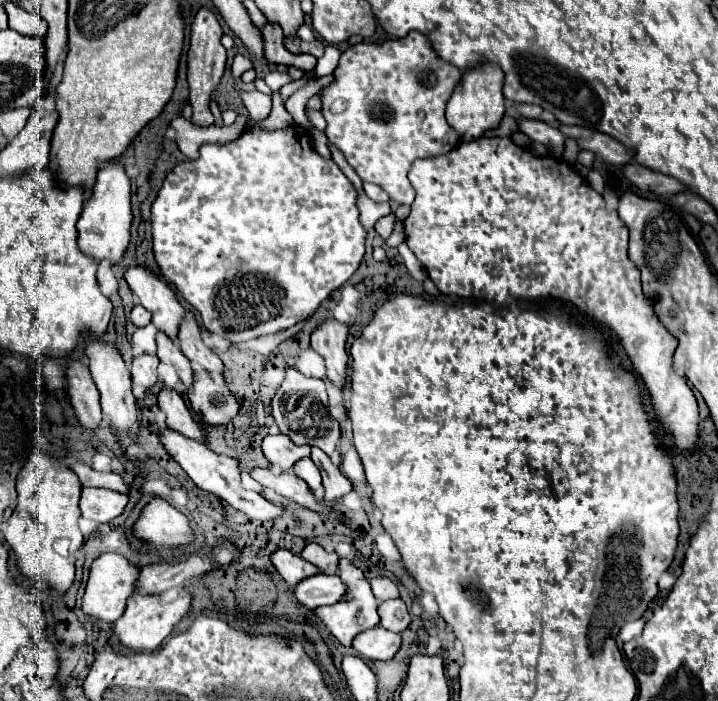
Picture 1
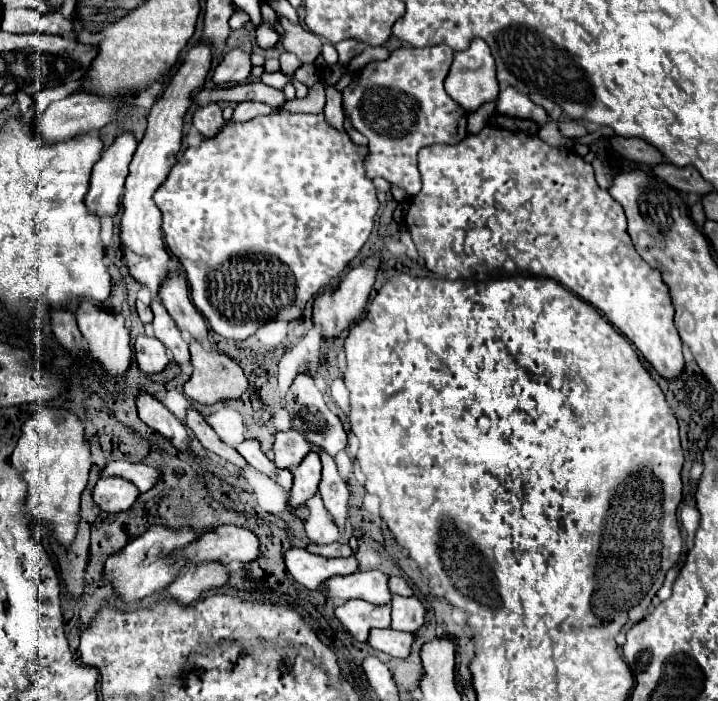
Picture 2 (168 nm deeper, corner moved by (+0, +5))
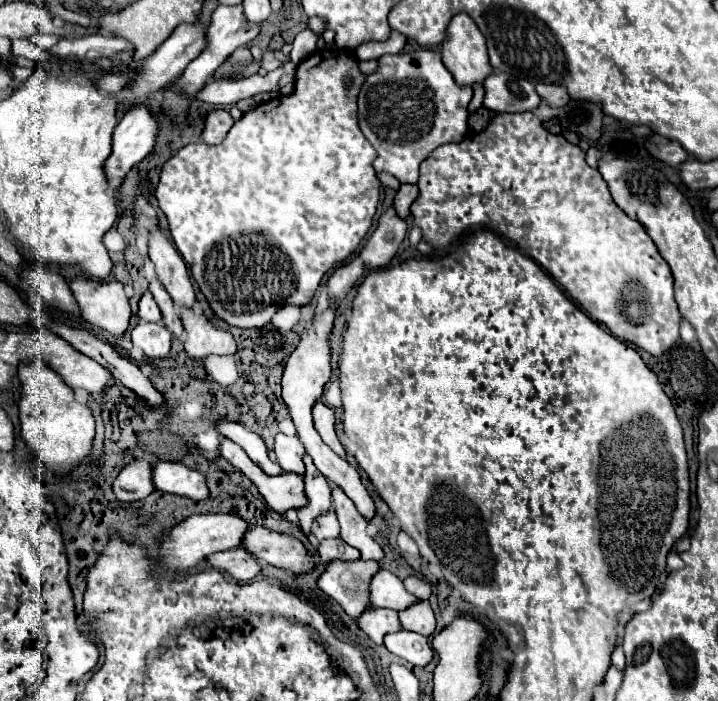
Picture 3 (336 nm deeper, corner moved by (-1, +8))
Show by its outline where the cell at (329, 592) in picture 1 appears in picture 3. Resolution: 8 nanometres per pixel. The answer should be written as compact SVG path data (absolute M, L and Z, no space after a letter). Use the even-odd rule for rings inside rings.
M380 569L372 583L370 583L370 599L374 607L386 607L386 609L394 609L394 611L404 611L406 607L412 607L414 603L418 603L420 599L414 599L414 595L410 595L402 581L386 571Z

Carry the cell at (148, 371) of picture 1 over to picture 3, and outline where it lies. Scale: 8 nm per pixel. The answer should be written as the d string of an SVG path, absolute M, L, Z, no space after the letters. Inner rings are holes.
M138 323L132 329L132 343L150 359L162 359L170 351L172 333L162 323Z

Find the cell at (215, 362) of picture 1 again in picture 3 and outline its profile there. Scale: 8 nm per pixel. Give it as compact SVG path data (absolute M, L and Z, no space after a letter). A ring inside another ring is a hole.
M154 229L148 233L148 255L156 263L156 275L174 299L176 305L182 307L192 307L196 297L194 297L194 287L188 275L188 267L174 247L170 235L166 235L160 229Z

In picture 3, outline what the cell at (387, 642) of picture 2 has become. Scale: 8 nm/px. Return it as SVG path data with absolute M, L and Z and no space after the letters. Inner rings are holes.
M398 631L390 633L384 639L384 645L390 653L410 661L416 667L426 667L434 659L434 649L430 647L428 639L424 635L412 633L412 631Z

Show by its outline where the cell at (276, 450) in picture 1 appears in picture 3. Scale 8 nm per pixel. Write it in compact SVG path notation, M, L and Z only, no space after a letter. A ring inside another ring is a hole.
M278 433L276 435L276 447L274 447L274 453L280 461L280 467L288 473L298 473L298 475L304 475L304 445L300 443L298 437L288 437L284 433Z

